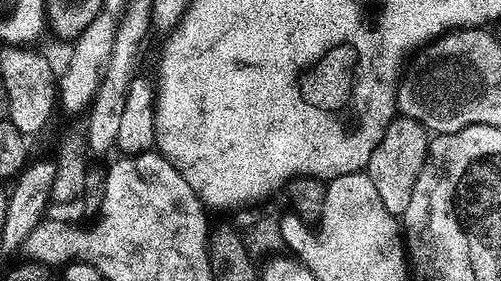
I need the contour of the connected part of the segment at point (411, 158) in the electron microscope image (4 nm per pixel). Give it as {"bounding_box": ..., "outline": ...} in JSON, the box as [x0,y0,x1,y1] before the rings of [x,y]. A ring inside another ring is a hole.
{"bounding_box":[367,117,430,216],"outline":[[[394,117],[387,132],[383,132],[383,140],[379,140],[375,152],[371,152],[367,173],[371,184],[375,184],[375,189],[379,191],[387,212],[395,216],[404,216],[407,212],[407,204],[411,204],[411,192],[415,192],[415,180],[429,154],[430,141],[430,131],[416,118]]]}

